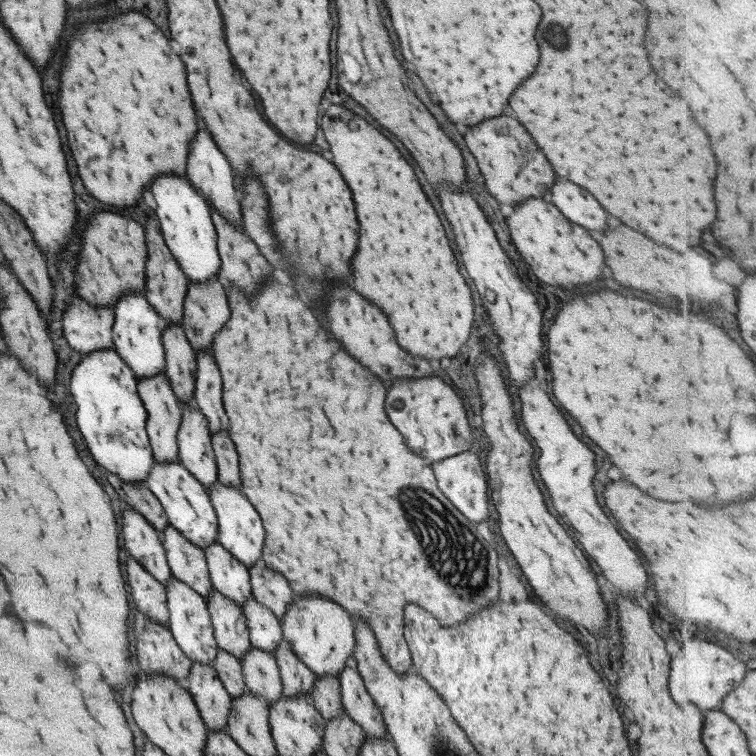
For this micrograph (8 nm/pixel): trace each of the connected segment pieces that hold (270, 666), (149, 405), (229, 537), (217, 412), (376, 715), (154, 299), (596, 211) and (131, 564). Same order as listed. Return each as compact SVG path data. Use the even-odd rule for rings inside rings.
M251 646L240 658L246 689L263 698L268 705L277 702L283 694L279 668L273 656L271 652Z
M164 371L156 376L141 378L137 382L137 391L145 409L147 410L147 422L145 428L149 436L149 443L153 450L155 462L173 462L179 460L179 448L177 433L182 423L183 414L179 407L179 400L176 398L168 377Z
M219 480L213 486L209 486L208 494L217 514L219 530L217 541L249 570L250 567L254 567L254 564L263 555L264 528L262 528L262 520L260 520L258 512L240 494L238 488L235 486L226 486Z
M200 351L197 356L194 403L208 421L208 432L216 434L228 430L229 418L224 414L221 372L211 351Z
M351 656L339 674L341 701L345 713L371 738L385 738L387 728L382 713L369 695L365 682L357 669L356 659Z
M148 220L145 234L148 256L146 261L147 281L144 286L144 296L146 296L148 303L154 307L154 310L158 312L158 315L164 319L164 322L166 322L164 326L180 324L185 311L184 297L186 297L190 281L181 271L177 260L166 246L164 237L161 235L158 227L156 227L156 224L154 224L154 220Z
M558 178L550 192L552 192L552 202L560 208L560 212L568 220L574 220L576 224L588 230L602 232L606 228L606 210L584 188Z
M128 558L126 564L128 584L132 586L132 600L144 616L151 618L154 622L169 628L169 608L167 605L167 594L165 586L158 582L142 565Z

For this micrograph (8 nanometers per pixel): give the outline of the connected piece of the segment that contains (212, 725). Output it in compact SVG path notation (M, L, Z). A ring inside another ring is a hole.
M193 662L190 674L181 680L181 685L197 705L207 730L227 728L233 698L212 665Z

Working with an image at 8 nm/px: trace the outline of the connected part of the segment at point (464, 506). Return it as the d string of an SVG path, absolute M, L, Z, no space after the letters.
M467 450L461 452L456 456L449 456L440 462L431 464L435 479L437 480L437 487L446 494L446 498L472 522L482 522L488 518L488 483L486 483L486 476L482 470L482 462L478 459L478 455Z

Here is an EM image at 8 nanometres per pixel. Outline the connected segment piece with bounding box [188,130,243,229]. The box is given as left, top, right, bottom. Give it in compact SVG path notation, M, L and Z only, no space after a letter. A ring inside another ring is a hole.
M198 130L196 138L194 138L194 144L192 144L192 150L190 150L190 156L188 156L188 178L209 207L210 204L215 206L215 210L225 216L227 222L243 229L240 196L230 163L212 140L210 132L206 132L206 130Z

